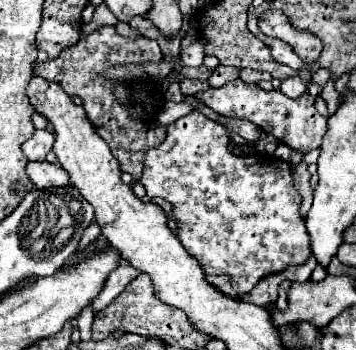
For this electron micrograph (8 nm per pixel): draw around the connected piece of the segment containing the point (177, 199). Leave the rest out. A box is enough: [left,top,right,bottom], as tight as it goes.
[141,111,311,297]

